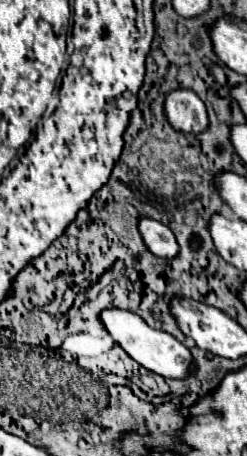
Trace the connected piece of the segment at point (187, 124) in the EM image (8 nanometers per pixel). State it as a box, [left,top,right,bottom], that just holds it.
[164,90,208,132]

